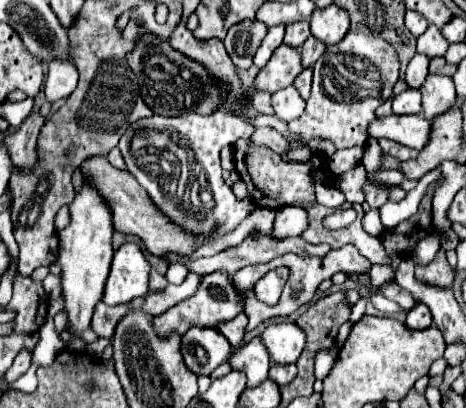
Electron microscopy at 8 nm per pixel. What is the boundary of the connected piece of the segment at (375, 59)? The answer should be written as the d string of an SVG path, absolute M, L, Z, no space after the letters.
M348 32L338 44L328 46L326 52L314 64L314 80L312 80L312 94L306 100L306 110L300 118L288 122L288 130L302 136L304 140L310 138L326 138L336 144L338 150L350 146L364 146L366 144L366 128L376 118L374 110L390 98L392 86L398 80L398 54L396 50L382 38L362 32Z

